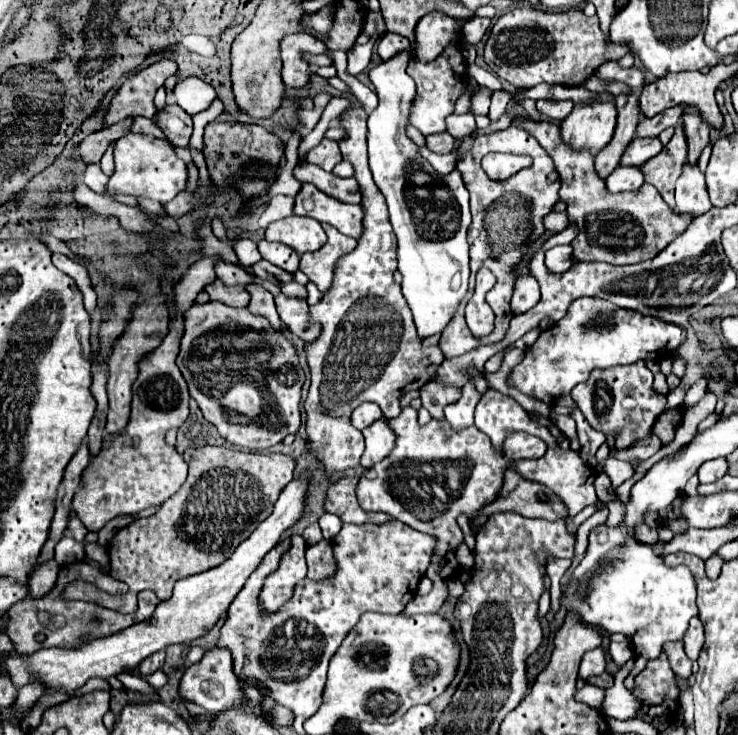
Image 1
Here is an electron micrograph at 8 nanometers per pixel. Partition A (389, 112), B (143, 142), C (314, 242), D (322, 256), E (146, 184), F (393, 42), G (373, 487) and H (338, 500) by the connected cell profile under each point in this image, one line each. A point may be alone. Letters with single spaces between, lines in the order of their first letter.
A
B E
C
D
F
G
H

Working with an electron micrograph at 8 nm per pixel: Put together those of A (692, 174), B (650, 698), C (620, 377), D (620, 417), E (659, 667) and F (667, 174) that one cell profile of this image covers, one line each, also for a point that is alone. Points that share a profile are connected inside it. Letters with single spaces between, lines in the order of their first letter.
A
B E
C D
F

